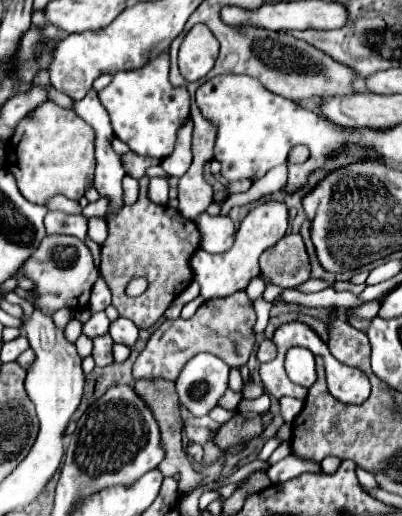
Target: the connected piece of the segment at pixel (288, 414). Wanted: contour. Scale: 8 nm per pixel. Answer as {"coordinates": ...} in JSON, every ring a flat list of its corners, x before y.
{"coordinates":[[294,397,280,399,280,411,282,411,282,417,288,425,296,419,296,415,302,411,302,407,304,407,304,401,300,401,300,399,294,399]]}

